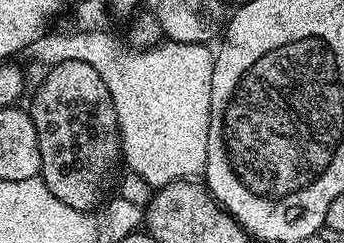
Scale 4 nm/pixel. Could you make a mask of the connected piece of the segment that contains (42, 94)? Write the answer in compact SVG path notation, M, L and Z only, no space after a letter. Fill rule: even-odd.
M80 59L51 65L45 72L46 78L34 93L34 102L28 105L40 143L40 176L60 203L89 213L103 204L102 188L109 183L114 168L120 165L122 155L112 91L108 91L108 83L100 79L100 71L89 63L80 63Z

